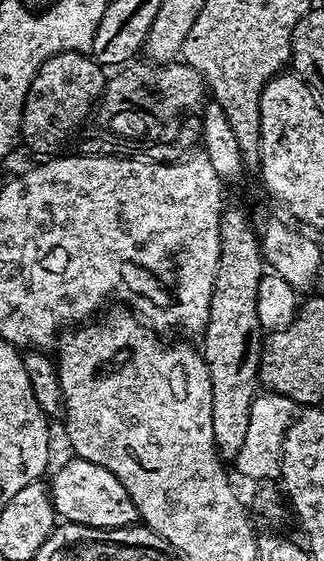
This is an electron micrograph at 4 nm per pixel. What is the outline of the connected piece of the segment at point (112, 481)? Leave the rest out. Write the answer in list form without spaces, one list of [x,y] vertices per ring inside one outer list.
[[[78,456],[72,459],[72,462],[65,463],[55,475],[52,473],[51,482],[49,481],[51,503],[62,521],[93,528],[121,528],[132,525],[139,518],[129,492],[125,492],[121,480],[117,480],[113,472],[101,468],[101,464],[93,464]]]

